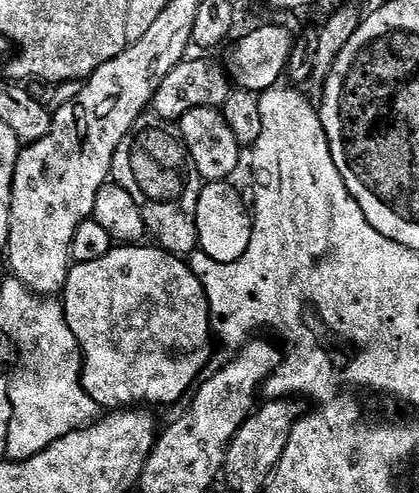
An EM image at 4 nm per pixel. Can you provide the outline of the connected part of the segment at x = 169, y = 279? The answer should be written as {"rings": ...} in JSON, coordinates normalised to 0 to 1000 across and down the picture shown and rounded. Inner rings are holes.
{"rings":[[[348,493],[267,501],[258,517],[239,525],[184,531],[158,568],[158,643],[196,708],[200,793],[253,834],[346,822],[415,822],[434,803],[442,807],[494,755],[506,669],[492,584],[432,519],[401,513],[384,501],[365,503],[356,505]]]}

